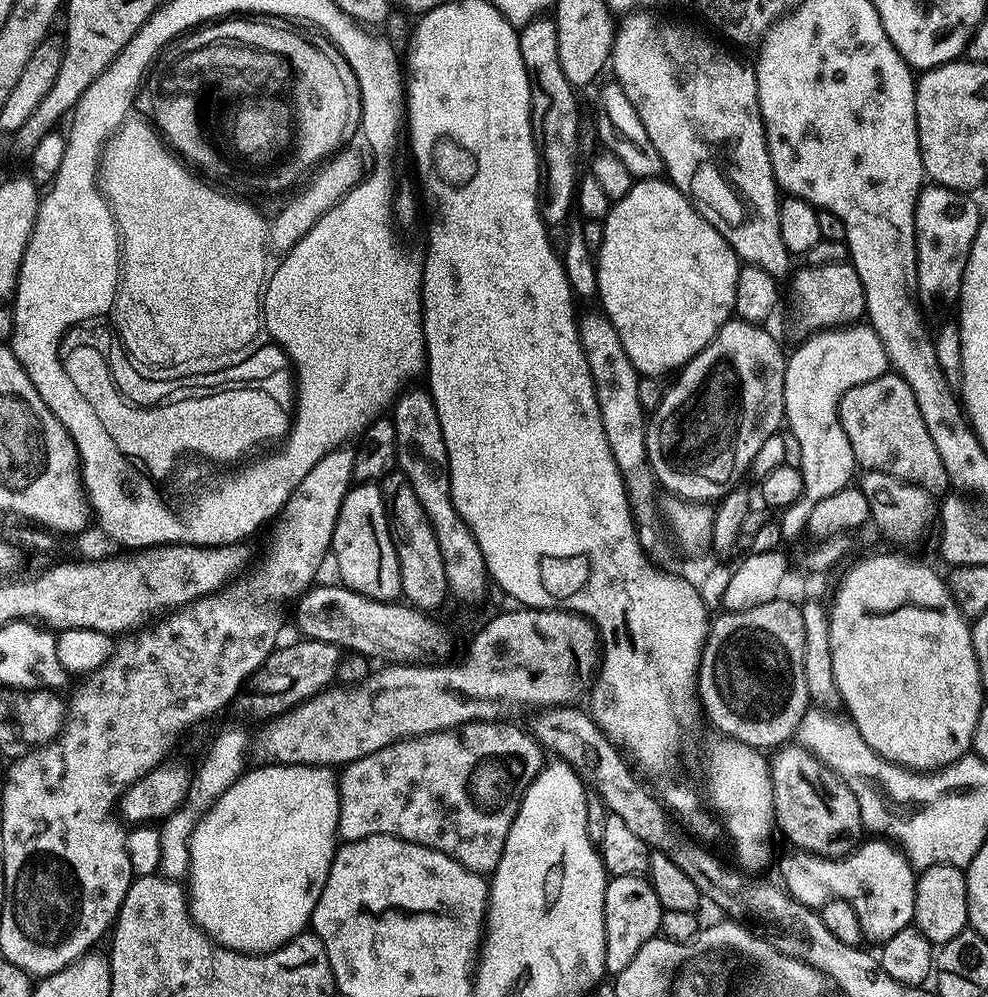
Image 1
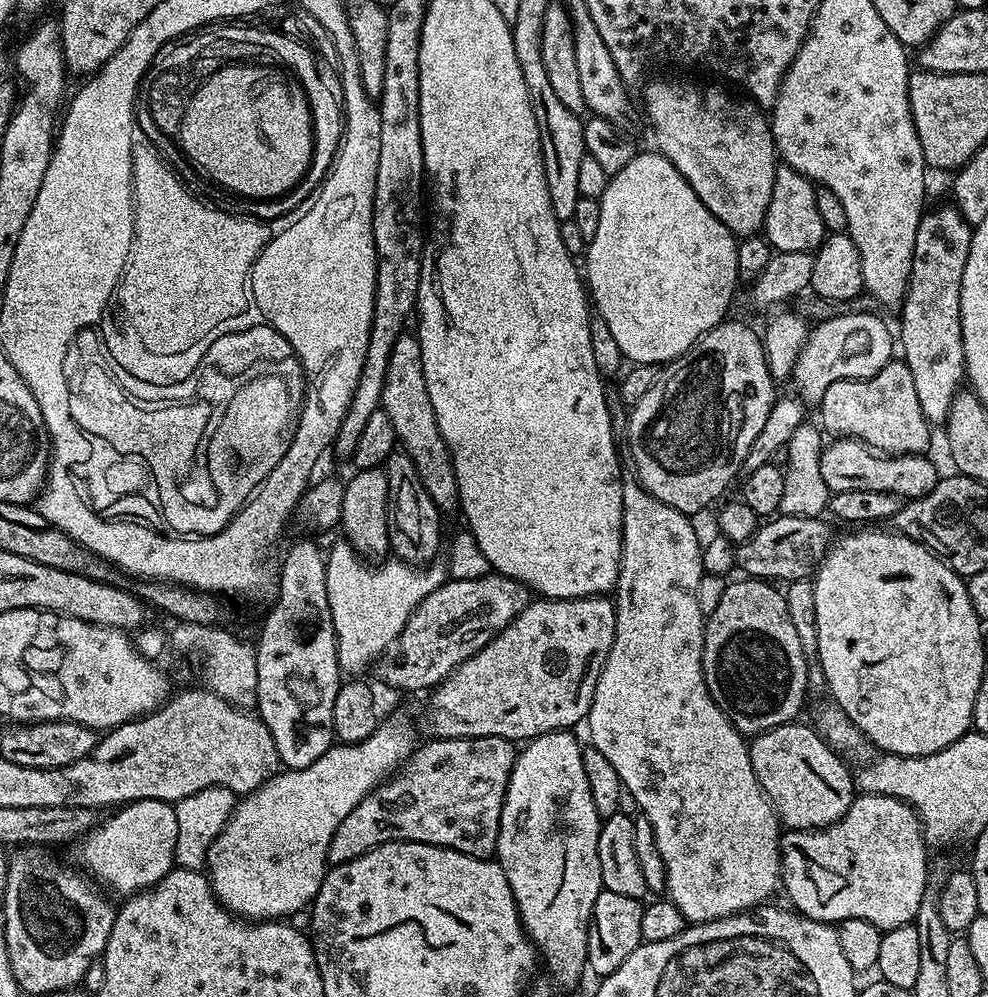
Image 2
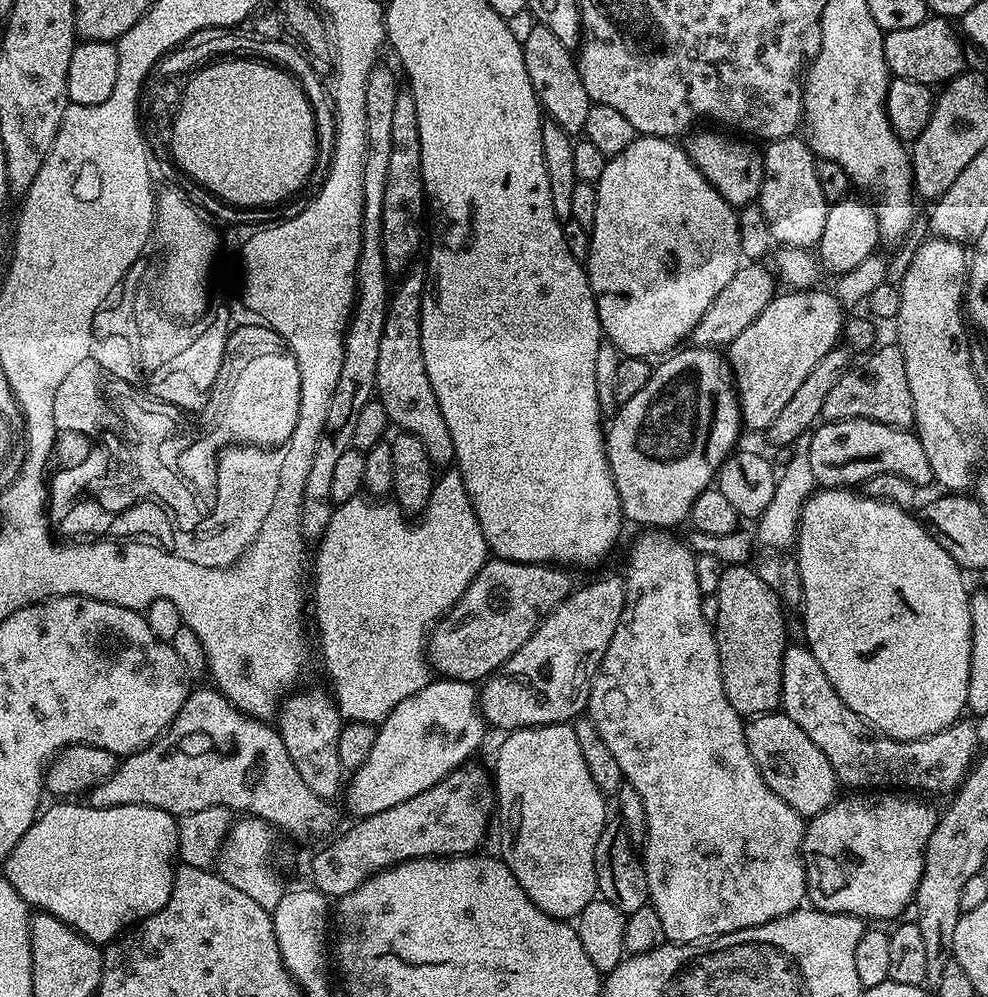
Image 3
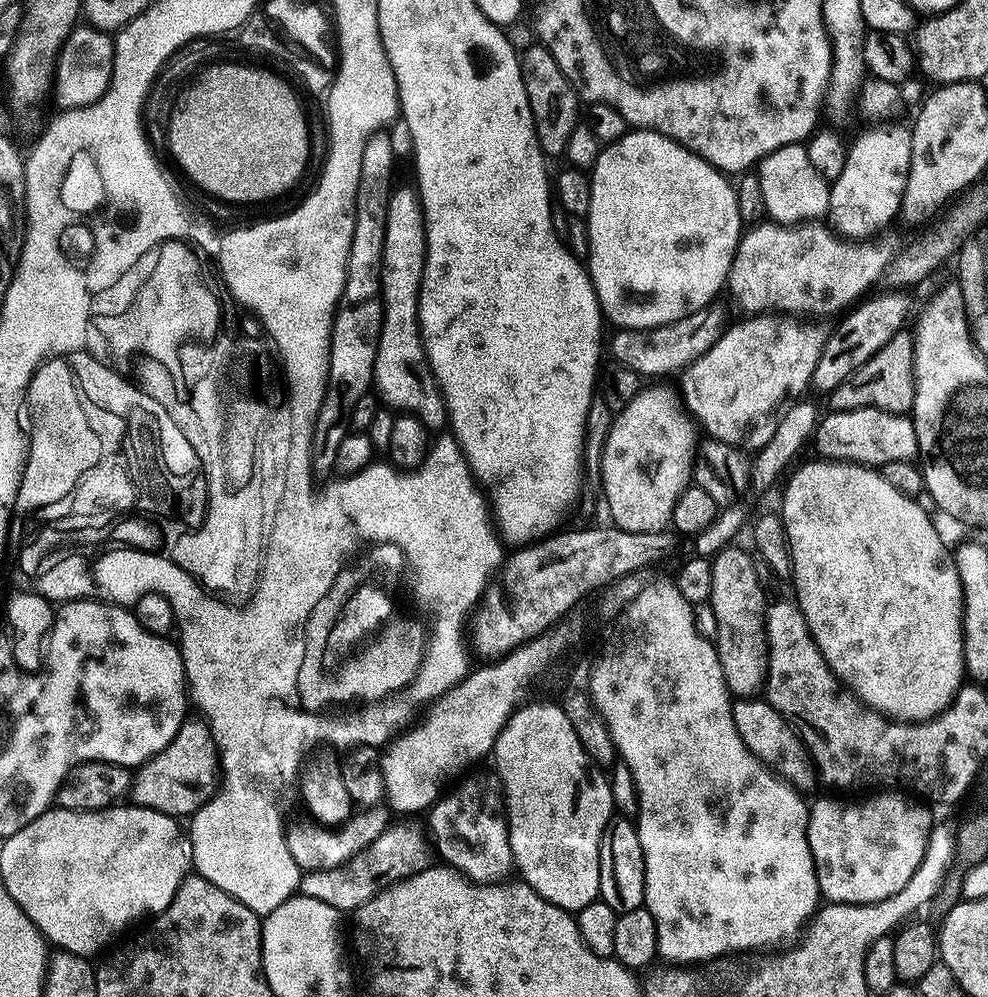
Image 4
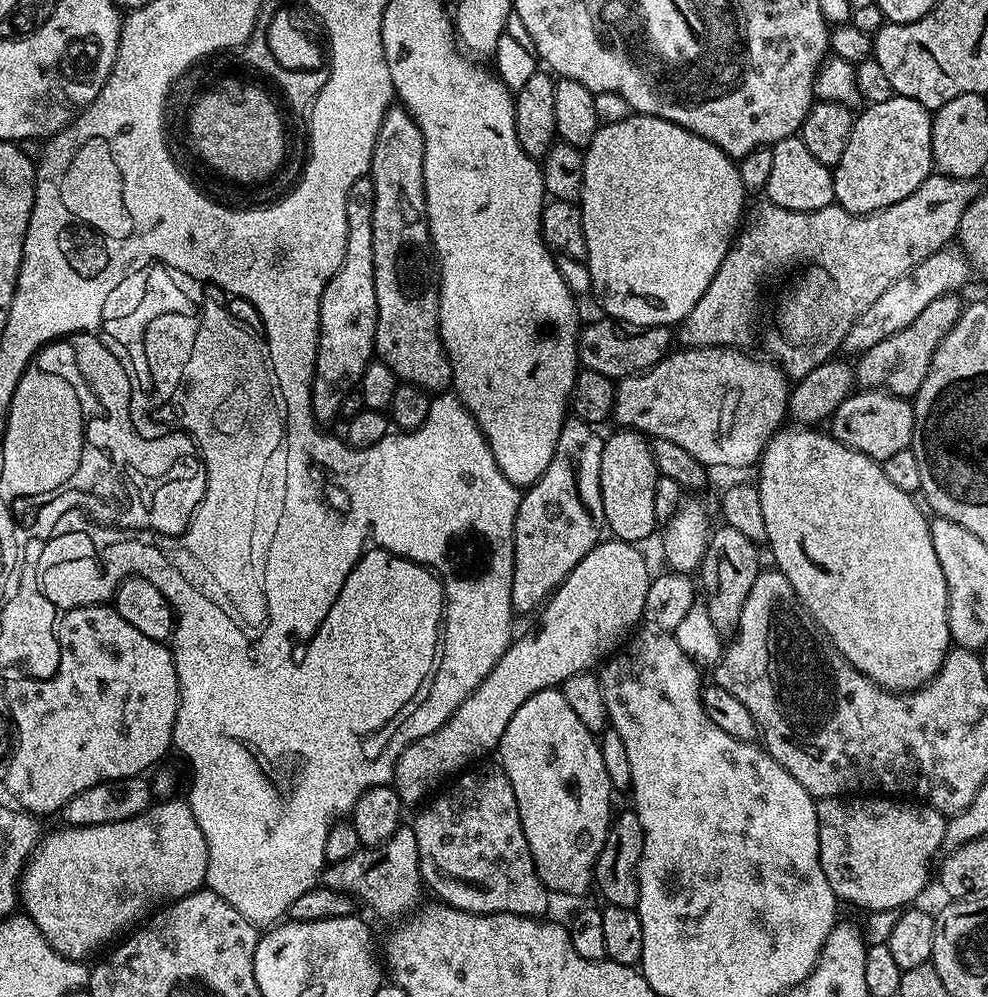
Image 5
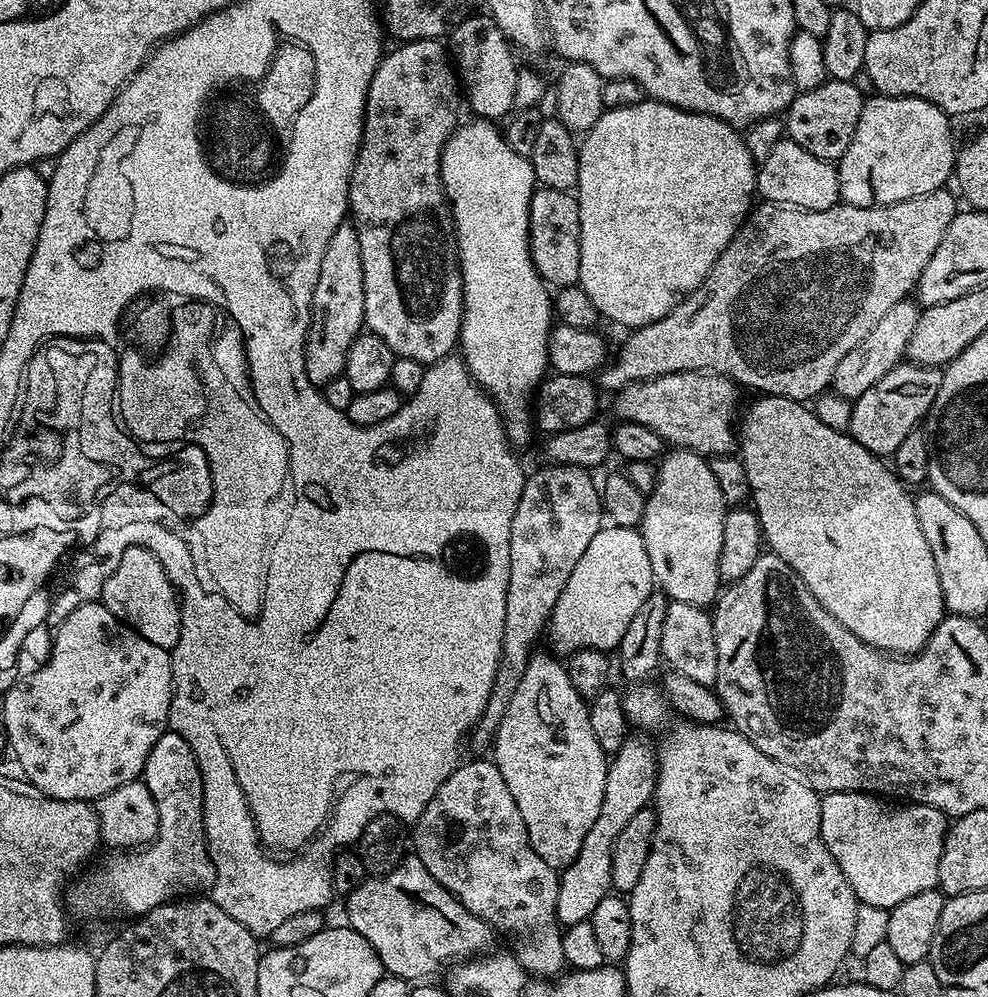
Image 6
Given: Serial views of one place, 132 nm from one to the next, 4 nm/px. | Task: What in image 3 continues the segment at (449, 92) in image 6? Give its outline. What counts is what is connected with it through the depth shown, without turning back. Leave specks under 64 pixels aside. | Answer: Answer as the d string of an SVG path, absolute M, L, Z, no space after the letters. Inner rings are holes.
M409 267L408 271L399 277L400 285L391 289L386 310L386 326L382 326L382 343L378 345L378 374L376 375L375 395L382 402L389 421L399 431L414 434L418 442L422 442L426 454L433 466L451 465L455 461L454 438L450 438L450 429L446 426L446 418L442 418L442 410L438 410L438 398L434 398L434 390L430 386L430 378L426 378L426 362L422 358L422 326L420 311L422 310L422 294L424 293L423 267Z

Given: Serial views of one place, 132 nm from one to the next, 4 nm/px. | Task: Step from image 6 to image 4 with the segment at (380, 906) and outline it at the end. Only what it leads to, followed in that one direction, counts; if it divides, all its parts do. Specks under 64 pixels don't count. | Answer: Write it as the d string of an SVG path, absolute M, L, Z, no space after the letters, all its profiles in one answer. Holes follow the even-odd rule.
M377 806L357 811L339 830L323 827L315 822L296 824L287 829L286 835L290 854L294 854L294 862L298 862L301 873L317 872L318 870L334 870L359 852L364 852L372 843L380 839L390 827L390 812L387 807Z

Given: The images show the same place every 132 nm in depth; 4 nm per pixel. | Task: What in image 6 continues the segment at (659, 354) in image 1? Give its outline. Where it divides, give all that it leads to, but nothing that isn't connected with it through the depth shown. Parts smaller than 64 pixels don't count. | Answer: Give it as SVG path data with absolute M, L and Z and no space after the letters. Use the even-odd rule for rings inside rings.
M646 98L634 106L610 108L601 114L598 122L583 133L579 141L580 157L578 158L578 182L575 186L575 198L578 202L578 226L580 227L580 282L582 290L594 302L601 317L606 321L613 320L627 330L635 330L650 322L658 322L678 302L682 302L710 274L714 262L726 250L726 246L736 236L744 219L753 207L756 190L757 161L752 159L743 135L731 124L719 120L717 116L707 116L704 112L687 112L685 108L675 108L672 104L663 104L660 100Z

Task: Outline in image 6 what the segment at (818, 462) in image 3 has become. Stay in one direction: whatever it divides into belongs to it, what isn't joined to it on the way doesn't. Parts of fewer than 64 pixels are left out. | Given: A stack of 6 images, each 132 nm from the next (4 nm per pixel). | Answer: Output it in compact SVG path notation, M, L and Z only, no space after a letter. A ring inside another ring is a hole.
M901 362L891 368L886 378L878 378L866 394L852 401L850 426L846 430L866 450L875 456L891 458L895 456L898 446L902 446L906 434L917 431L921 427L924 415L934 402L934 394L938 394L938 386L942 386L942 371L925 364Z

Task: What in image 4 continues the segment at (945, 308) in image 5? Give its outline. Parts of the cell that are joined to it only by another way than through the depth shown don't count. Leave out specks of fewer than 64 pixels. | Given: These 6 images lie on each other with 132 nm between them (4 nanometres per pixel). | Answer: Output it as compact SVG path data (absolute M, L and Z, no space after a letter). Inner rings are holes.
M901 330L878 350L862 366L858 366L846 378L846 382L838 382L834 390L827 393L828 408L834 412L846 410L862 410L863 408L877 408L887 412L908 414L912 411L914 394L916 393L916 379L914 378L914 336L911 331Z

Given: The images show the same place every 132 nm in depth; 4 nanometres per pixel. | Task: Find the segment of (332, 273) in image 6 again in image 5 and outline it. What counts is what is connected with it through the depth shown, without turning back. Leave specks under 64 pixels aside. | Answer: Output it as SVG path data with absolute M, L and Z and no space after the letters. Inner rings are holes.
M359 176L354 182L354 186L350 186L350 194L346 198L346 254L342 258L342 266L330 278L326 290L322 290L322 298L320 299L320 337L318 338L318 346L316 347L316 369L312 375L312 409L314 410L316 421L322 426L328 426L328 423L330 423L335 416L339 417L341 415L340 403L359 385L366 366L374 358L377 326L378 298L374 290L374 186L368 176Z

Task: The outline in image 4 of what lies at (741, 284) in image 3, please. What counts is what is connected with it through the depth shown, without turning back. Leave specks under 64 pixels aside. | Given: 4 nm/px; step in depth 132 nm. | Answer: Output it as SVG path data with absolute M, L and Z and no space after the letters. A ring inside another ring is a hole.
M709 306L690 314L686 318L678 318L678 322L663 324L657 328L634 328L631 330L616 330L612 336L612 356L617 365L634 370L641 378L648 376L664 376L667 372L679 373L688 368L714 342L718 342L722 331L720 316L715 307Z

